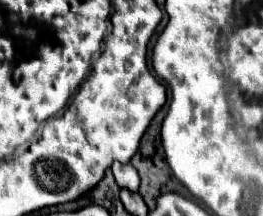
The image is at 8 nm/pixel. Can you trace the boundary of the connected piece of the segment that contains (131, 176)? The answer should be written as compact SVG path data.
M113 162L111 166L113 176L117 180L117 184L129 192L137 192L139 188L139 174L131 164L121 164L121 162Z

